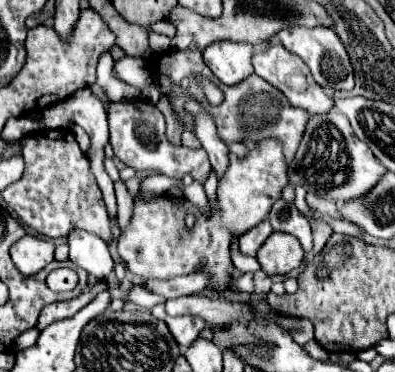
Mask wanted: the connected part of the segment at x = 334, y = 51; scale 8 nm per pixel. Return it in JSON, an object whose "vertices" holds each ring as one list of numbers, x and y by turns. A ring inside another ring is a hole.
{"vertices":[[285,28,277,34,279,42,293,54,297,54,311,70,317,84,331,90,351,90,353,88,353,66,349,54,341,44,339,36,331,28]]}

